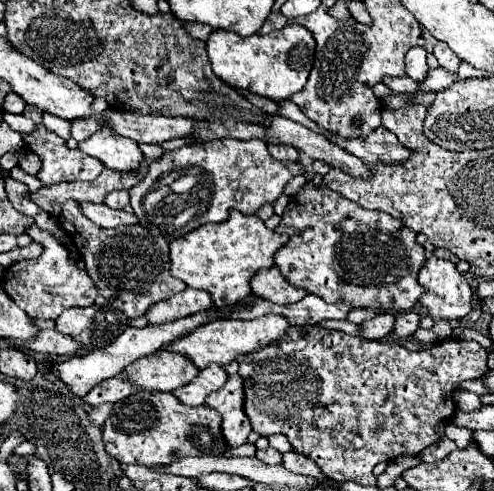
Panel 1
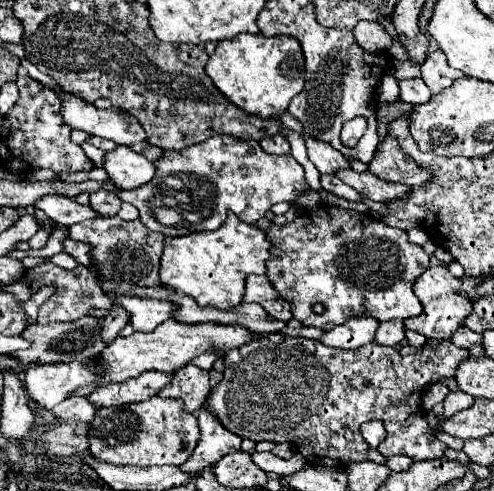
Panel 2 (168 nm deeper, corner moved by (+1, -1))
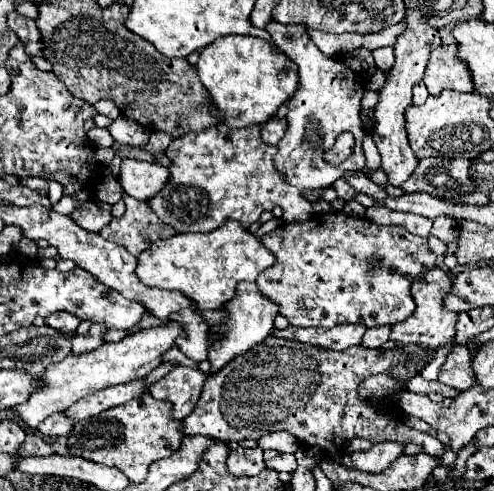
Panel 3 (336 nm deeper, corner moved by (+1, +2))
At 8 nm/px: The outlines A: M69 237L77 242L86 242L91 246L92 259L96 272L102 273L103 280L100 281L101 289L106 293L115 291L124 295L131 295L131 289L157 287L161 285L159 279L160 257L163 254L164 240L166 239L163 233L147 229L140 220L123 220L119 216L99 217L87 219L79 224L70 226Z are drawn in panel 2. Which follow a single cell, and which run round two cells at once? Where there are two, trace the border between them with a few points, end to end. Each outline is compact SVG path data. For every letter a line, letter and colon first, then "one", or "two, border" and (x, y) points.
A: one

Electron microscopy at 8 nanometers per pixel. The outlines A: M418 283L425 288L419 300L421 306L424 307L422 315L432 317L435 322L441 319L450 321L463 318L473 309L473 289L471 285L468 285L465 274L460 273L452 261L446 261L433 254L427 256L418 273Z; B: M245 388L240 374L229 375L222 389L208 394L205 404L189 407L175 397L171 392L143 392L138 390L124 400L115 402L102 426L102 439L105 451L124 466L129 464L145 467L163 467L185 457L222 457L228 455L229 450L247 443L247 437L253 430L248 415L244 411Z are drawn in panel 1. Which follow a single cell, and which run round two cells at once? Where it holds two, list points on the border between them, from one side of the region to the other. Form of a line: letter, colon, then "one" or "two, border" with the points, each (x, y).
A: one
B: two, border (205, 405), (213, 408), (220, 415), (220, 431), (229, 449)

